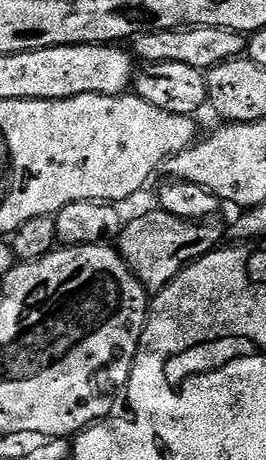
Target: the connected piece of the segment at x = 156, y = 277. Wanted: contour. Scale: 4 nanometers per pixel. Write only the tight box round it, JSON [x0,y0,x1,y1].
[119,209,223,292]

